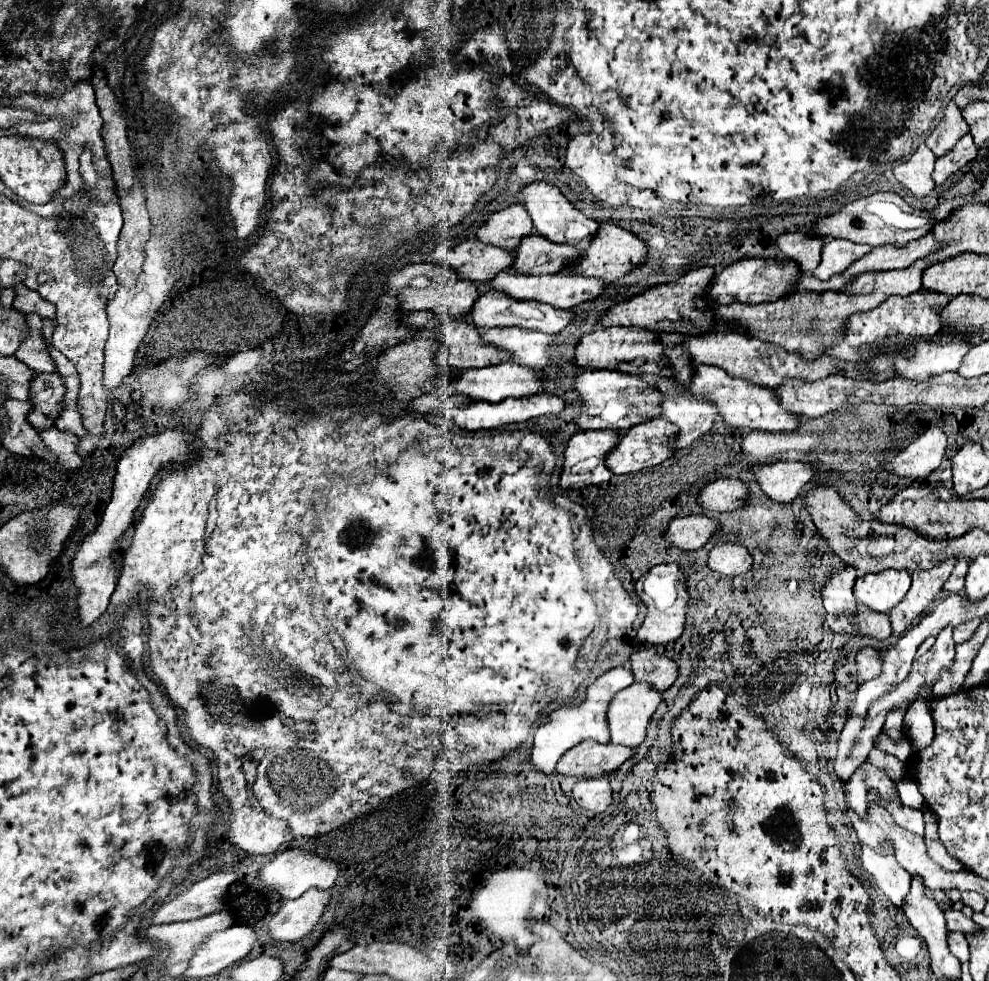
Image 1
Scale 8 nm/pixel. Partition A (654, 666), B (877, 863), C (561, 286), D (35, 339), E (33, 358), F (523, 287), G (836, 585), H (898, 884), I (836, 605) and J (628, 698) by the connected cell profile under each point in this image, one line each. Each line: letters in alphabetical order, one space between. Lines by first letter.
A
B H
C F
D E
G I
J

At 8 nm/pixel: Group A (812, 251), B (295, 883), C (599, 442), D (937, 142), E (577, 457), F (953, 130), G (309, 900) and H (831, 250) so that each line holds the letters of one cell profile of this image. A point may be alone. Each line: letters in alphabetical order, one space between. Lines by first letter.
A
B
C E
D F
G
H

